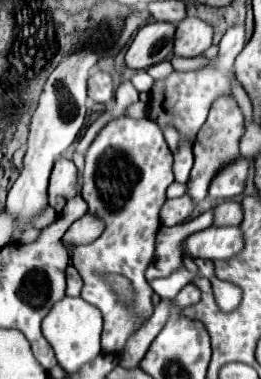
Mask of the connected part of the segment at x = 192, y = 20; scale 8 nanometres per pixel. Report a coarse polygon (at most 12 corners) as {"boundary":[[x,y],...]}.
{"boundary":[[197,19],[177,23],[173,53],[197,57],[211,47],[213,29]]}

